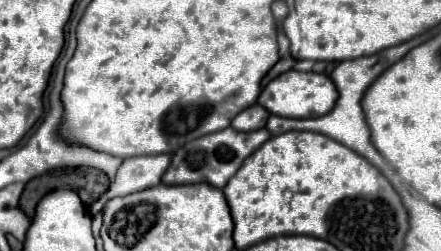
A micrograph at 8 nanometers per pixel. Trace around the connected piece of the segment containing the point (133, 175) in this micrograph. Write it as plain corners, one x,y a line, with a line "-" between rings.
144,155
144,157
124,159
124,163
116,173
116,179
110,183
104,197
100,197
89,207
90,213
95,215
100,212
110,197
130,195
158,185
168,165
170,165
170,155

